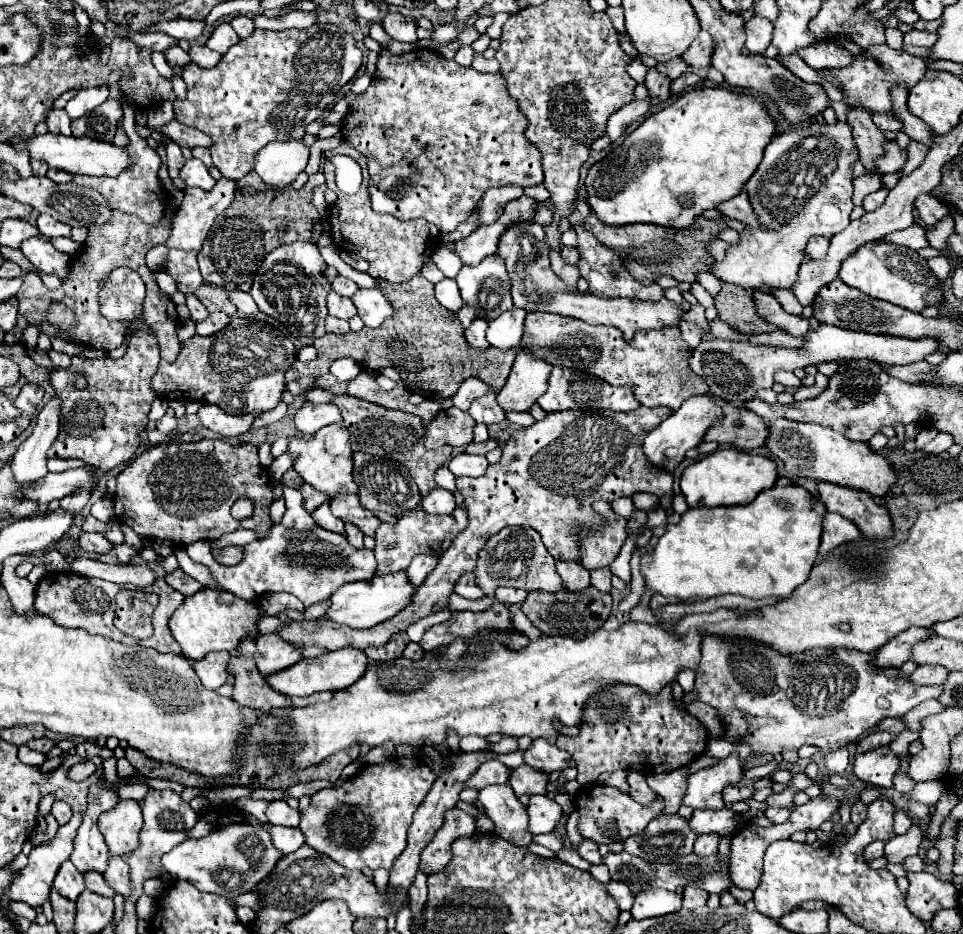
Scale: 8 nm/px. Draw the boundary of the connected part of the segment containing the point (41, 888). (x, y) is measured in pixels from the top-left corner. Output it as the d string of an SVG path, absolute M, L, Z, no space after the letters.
M74 814L72 820L66 824L66 826L60 826L58 828L58 834L56 838L46 844L46 846L36 846L30 856L28 856L28 866L24 870L20 870L20 876L10 884L10 890L8 890L8 896L12 900L18 900L18 902L26 902L30 904L32 908L34 906L42 906L46 900L48 900L48 894L50 894L50 888L52 888L52 882L54 882L54 876L56 872L60 870L62 862L66 862L70 858L70 852L72 852L72 842L74 842L74 836L76 836L76 830L82 822L82 814Z

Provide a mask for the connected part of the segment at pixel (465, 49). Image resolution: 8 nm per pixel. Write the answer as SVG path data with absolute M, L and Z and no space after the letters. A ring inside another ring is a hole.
M462 46L458 52L456 52L456 62L460 64L460 66L470 66L472 64L472 58L474 58L474 50L472 50L472 46Z

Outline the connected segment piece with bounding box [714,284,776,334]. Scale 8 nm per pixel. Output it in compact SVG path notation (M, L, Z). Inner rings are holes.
M722 284L722 292L714 298L714 304L716 304L720 320L730 324L738 332L758 334L758 332L776 330L772 324L768 324L766 320L756 316L752 298L746 296L746 292L742 292L742 290L736 292L734 286Z

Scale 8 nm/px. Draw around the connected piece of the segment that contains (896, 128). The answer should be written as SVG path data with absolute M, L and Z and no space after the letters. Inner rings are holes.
M874 114L872 116L874 124L880 128L880 130L888 130L888 132L900 132L902 130L902 122L892 118L892 116L882 116L882 114Z

